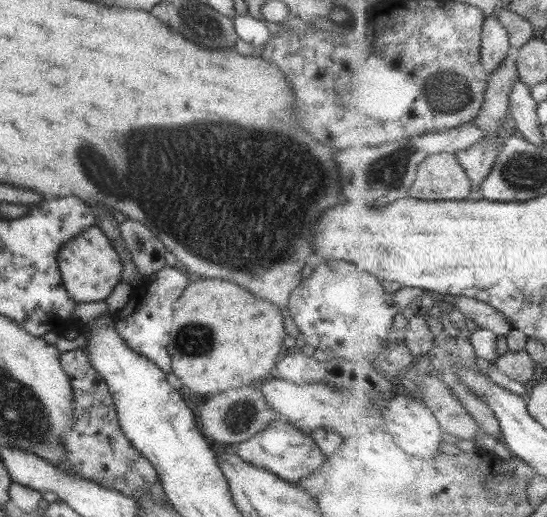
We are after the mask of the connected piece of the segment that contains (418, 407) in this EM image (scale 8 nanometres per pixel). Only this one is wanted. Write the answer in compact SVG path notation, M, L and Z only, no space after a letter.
M395 395L387 404L384 421L386 421L385 430L393 436L395 443L401 449L409 451L409 455L415 455L419 459L439 457L443 432L445 431L441 427L440 420L436 418L433 411L429 407L426 407L422 401L411 396Z

